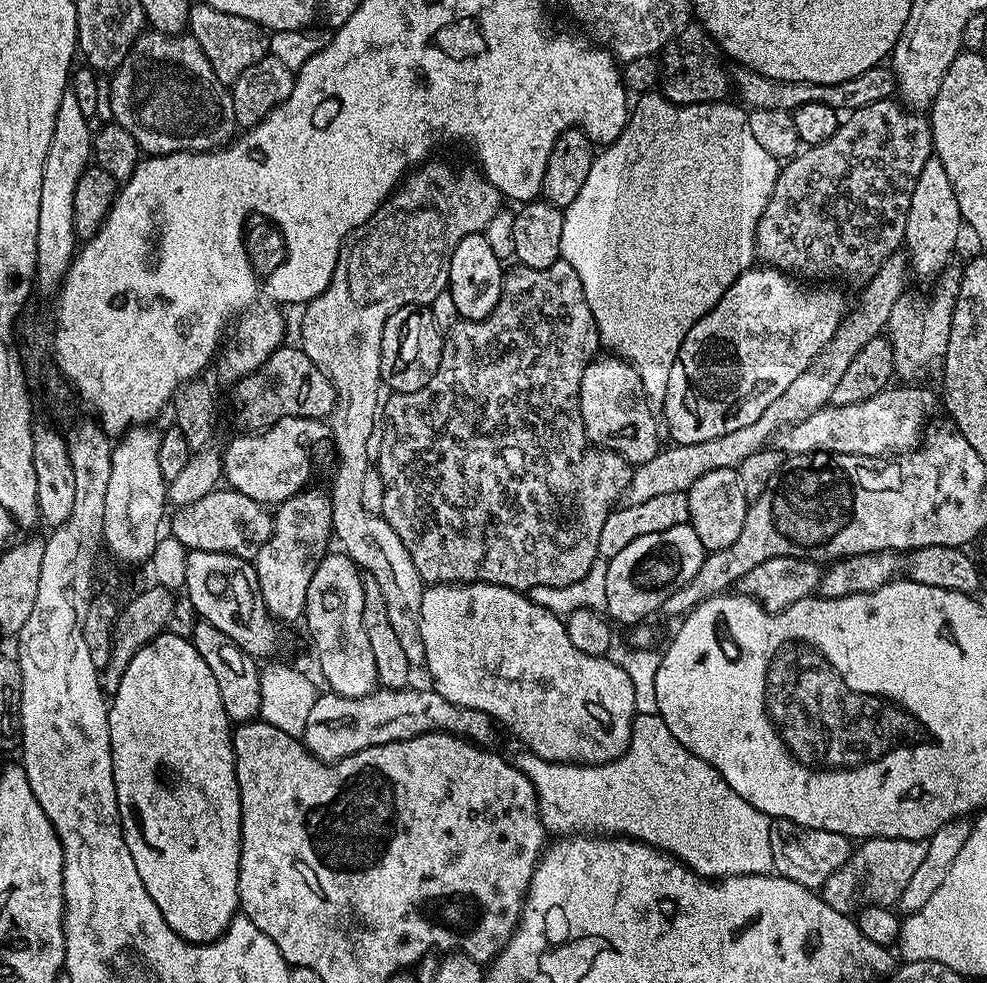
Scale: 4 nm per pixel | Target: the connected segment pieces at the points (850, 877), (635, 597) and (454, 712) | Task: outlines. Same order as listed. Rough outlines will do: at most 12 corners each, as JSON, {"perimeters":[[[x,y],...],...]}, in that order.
{"perimeters":[[[928,840],[863,841],[826,878],[839,912],[897,903]],[[689,523],[634,538],[607,561],[617,625],[659,613],[705,555]],[[425,688],[317,695],[302,733],[317,760],[427,732],[491,745],[482,710]]]}

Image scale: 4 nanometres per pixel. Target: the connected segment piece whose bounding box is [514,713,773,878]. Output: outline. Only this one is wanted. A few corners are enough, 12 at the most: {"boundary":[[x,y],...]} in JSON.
{"boundary":[[639,714],[616,760],[524,750],[561,837],[640,840],[699,876],[773,871],[772,820]]}

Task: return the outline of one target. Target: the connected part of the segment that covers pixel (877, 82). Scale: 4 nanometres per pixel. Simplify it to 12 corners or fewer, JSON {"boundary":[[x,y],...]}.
{"boundary":[[876,64],[846,82],[786,82],[737,67],[734,92],[751,110],[793,112],[806,102],[837,110],[897,95]]}

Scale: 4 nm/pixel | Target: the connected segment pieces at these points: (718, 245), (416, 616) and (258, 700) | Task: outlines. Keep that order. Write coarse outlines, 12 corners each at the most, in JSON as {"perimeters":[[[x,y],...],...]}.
{"perimeters":[[[735,103],[631,105],[563,209],[657,418],[781,165]],[[429,159],[342,242],[299,347],[336,388],[335,543],[423,665],[425,582],[362,506],[382,330],[445,292],[454,246],[502,210]],[[218,626],[190,639],[218,682],[229,721],[257,719],[261,665]]]}

